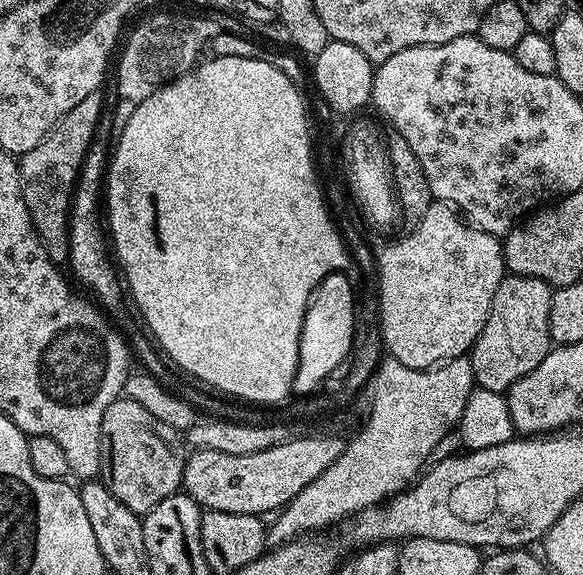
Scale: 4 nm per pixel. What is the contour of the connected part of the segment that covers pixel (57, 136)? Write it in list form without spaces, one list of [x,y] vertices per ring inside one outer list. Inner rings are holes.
[[[100,90],[90,92],[30,152],[19,155],[20,177],[24,185],[24,199],[32,214],[33,226],[40,242],[48,249],[50,260],[57,264],[68,262],[68,224],[72,213],[72,195],[76,181],[80,179],[80,169],[84,158],[96,135],[98,124],[105,117],[104,98]]]

